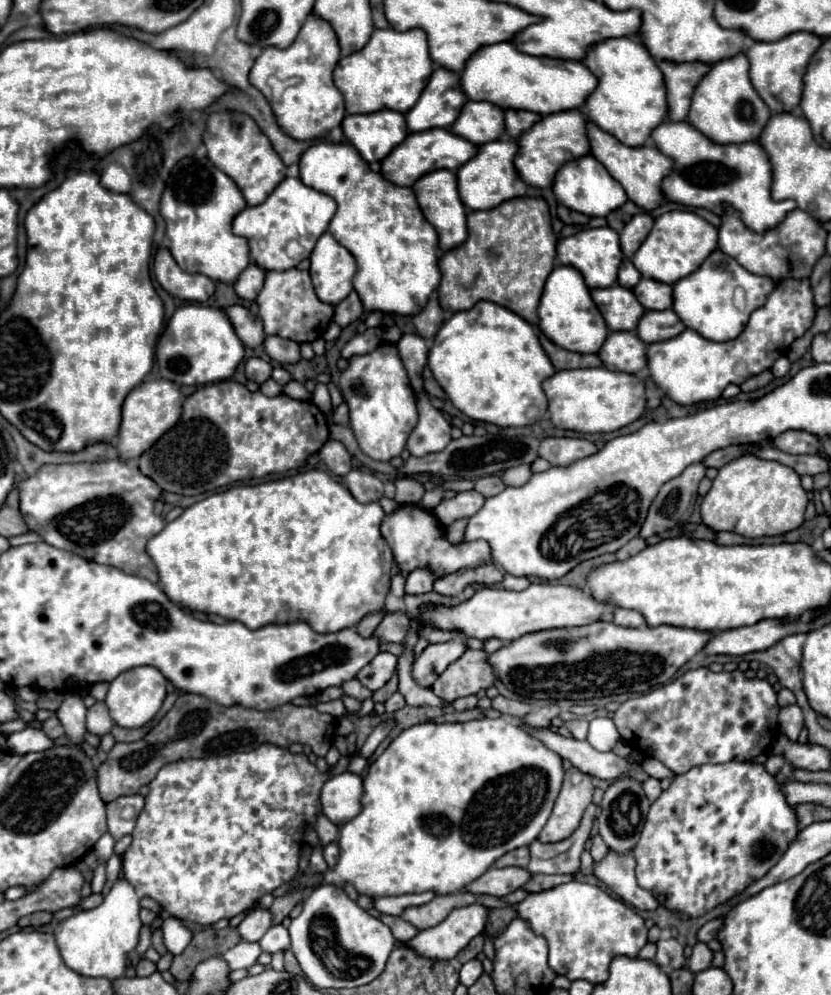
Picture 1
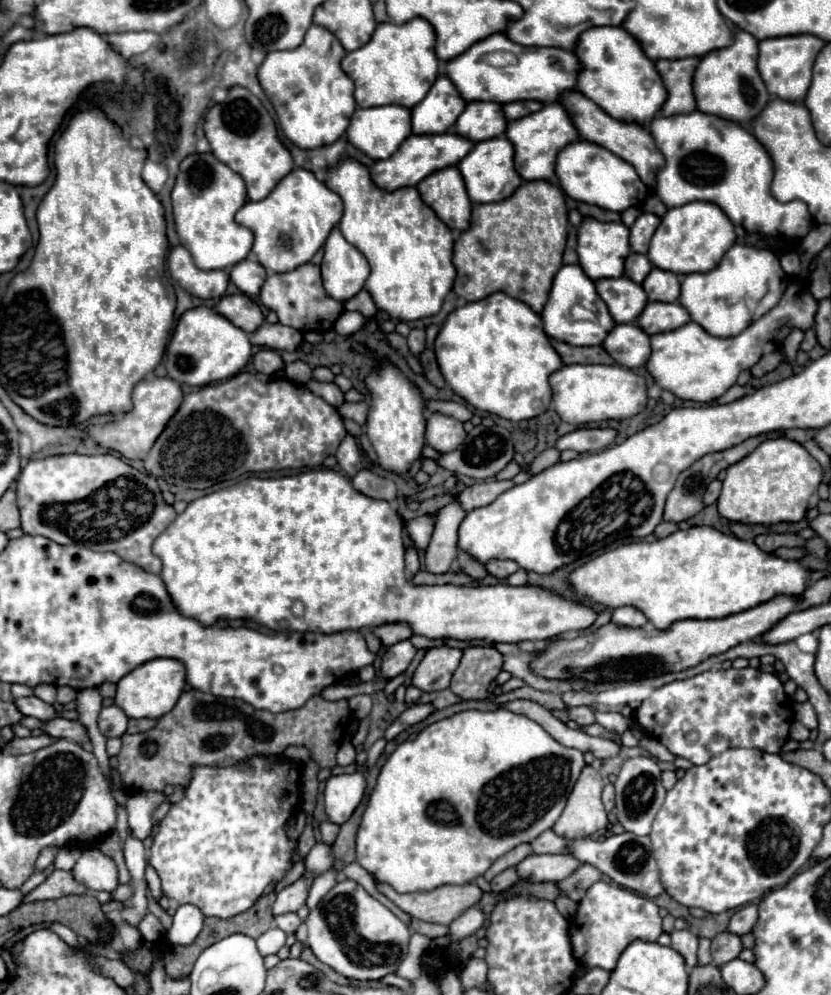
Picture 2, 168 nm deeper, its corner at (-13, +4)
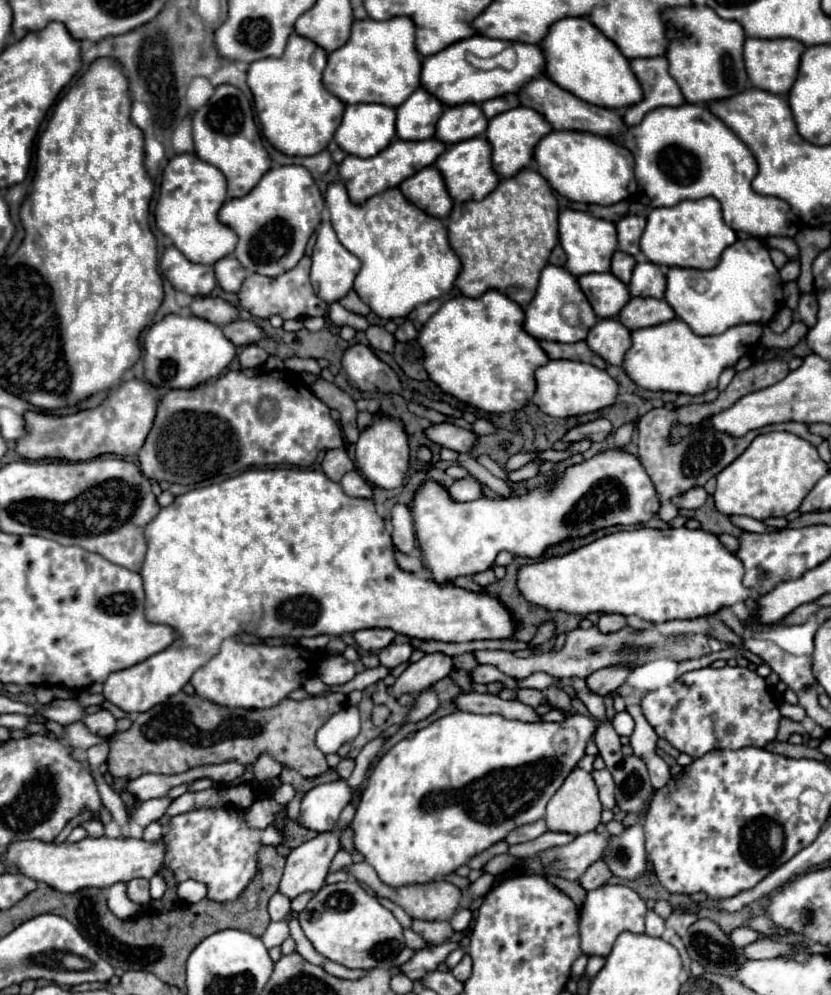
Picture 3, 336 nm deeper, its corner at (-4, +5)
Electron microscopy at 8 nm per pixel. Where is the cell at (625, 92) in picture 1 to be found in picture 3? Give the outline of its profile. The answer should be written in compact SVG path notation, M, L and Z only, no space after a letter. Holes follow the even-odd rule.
M561 18L541 40L539 48L545 54L545 74L549 80L557 82L563 90L577 94L577 98L605 106L613 110L623 110L641 100L641 86L629 68L629 60L619 52L619 48L585 18Z

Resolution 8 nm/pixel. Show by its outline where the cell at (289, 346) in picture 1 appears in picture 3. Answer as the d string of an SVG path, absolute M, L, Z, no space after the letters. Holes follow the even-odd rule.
M233 320L229 324L223 326L225 336L235 344L235 346L247 346L247 344L255 344L257 340L261 340L265 336L265 332L249 320Z

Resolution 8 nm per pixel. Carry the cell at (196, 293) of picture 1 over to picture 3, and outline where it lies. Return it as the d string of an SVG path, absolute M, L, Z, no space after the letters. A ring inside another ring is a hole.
M175 246L165 248L159 266L171 286L189 296L209 296L217 284L213 266L189 262Z

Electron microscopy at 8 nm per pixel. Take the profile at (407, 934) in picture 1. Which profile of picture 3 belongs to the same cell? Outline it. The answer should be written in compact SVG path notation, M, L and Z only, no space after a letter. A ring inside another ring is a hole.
M413 920L413 932L417 932L427 944L439 946L451 940L455 934L449 922L429 922L429 920Z

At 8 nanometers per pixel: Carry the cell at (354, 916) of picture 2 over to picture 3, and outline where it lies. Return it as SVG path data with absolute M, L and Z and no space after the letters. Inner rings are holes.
M347 880L347 882L339 882L339 884L329 884L323 886L307 904L307 908L303 912L299 912L299 924L305 932L305 936L309 938L309 942L313 944L313 948L337 962L343 964L347 968L363 968L363 970L371 970L375 968L383 958L389 956L397 956L403 948L405 948L405 938L403 938L403 926L397 922L397 918L375 898L371 896L367 890L363 890L355 880Z

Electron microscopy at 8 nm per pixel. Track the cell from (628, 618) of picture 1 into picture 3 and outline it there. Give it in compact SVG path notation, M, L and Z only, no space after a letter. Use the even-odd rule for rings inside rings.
M603 614L597 622L597 628L603 632L603 634L611 634L611 632L617 632L621 630L623 626L627 624L627 618L621 616L621 614Z

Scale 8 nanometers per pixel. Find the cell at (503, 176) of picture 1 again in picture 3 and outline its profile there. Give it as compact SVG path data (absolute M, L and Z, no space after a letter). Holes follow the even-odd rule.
M483 136L465 140L465 142L457 142L453 146L447 146L445 154L441 154L441 158L437 158L435 166L437 166L437 170L441 170L441 176L445 178L445 186L449 190L449 196L453 200L461 200L461 202L465 202L465 200L481 200L499 182L497 174L491 168L491 146Z

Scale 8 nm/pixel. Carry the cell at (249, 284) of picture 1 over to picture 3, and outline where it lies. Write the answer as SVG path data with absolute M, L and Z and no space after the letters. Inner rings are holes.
M231 254L231 256L225 256L221 260L217 260L213 264L215 268L215 278L217 278L217 284L225 290L225 292L237 292L247 276L245 268L241 266L241 262Z

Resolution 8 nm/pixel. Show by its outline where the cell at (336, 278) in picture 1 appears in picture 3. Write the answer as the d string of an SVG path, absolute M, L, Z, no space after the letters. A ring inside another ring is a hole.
M323 222L317 230L317 244L313 248L313 266L311 266L311 284L315 288L315 294L325 300L327 304L339 302L351 288L353 288L353 280L361 268L361 262L355 254L351 254L349 250L345 250L345 246L341 246L341 242L335 236L335 230L331 226L331 222Z

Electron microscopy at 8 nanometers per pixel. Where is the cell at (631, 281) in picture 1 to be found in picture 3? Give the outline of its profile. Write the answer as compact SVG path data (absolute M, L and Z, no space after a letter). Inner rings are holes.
M615 252L613 254L613 262L611 262L611 274L617 276L621 282L629 282L631 274L633 274L633 268L635 268L635 260L633 256L625 254L625 252Z

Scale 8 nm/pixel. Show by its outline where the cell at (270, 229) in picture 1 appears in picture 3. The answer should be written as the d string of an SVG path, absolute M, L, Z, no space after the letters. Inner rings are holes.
M279 166L271 168L247 196L227 200L217 218L237 234L239 242L235 248L235 258L249 274L255 272L263 276L281 276L295 268L303 258L307 240L321 222L323 206L325 200L305 166ZM259 234L267 236L263 248L265 252L253 246L253 240Z

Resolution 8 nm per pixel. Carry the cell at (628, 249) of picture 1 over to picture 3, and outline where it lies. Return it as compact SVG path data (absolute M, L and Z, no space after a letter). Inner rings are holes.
M627 214L615 226L617 226L619 250L627 252L631 256L637 256L639 254L639 240L641 240L641 234L643 234L643 228L645 228L645 218L635 216L635 214Z

